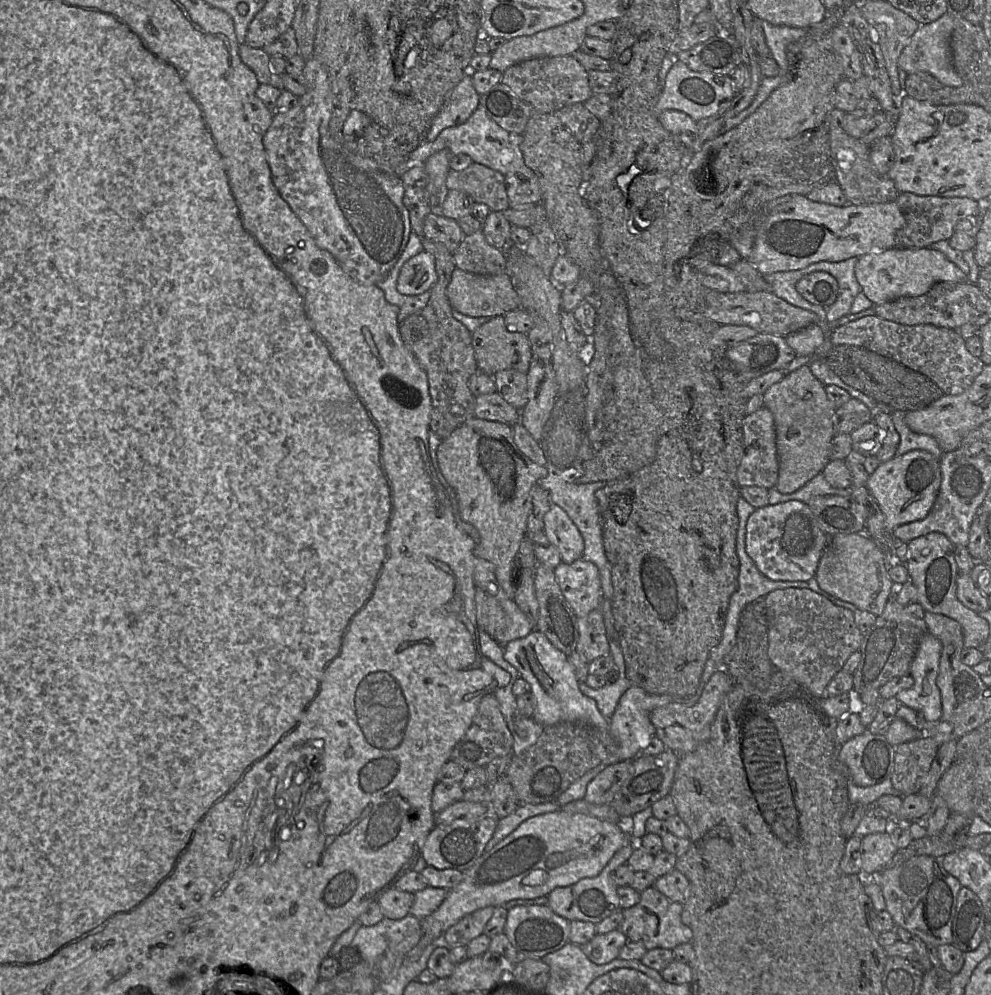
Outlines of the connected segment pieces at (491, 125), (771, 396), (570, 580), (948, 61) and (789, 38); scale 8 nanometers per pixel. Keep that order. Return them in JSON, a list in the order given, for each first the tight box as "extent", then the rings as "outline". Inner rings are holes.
[{"extent":[410,108,532,177],"outline":[[[477,108],[464,123],[447,127],[433,140],[424,140],[410,155],[410,164],[424,164],[434,153],[447,150],[450,154],[463,153],[472,161],[499,171],[503,176],[508,174],[532,177],[532,170],[524,162],[520,143],[521,134],[508,132],[492,120],[482,108]]]},{"extent":[762,365,836,494],"outline":[[[807,365],[789,372],[779,382],[771,385],[762,398],[764,406],[771,411],[775,423],[779,474],[774,488],[782,494],[791,494],[820,474],[830,460],[829,449],[835,435],[836,407],[829,401],[825,385],[813,375]]]},{"extent":[553,558,605,618],"outline":[[[580,558],[570,564],[561,562],[553,571],[565,600],[578,618],[601,607],[605,596],[593,563]]]},{"extent":[898,13,963,86],"outline":[[[946,13],[930,24],[920,25],[903,49],[898,59],[898,66],[907,74],[927,72],[947,86],[961,86],[963,80],[954,67],[951,50],[951,37],[955,22],[955,18]]]},{"extent":[755,18,808,71],"outline":[[[755,18],[755,21],[761,25],[771,51],[771,57],[779,65],[781,71],[785,71],[787,68],[787,46],[805,36],[808,29],[774,25],[759,18]]]}]

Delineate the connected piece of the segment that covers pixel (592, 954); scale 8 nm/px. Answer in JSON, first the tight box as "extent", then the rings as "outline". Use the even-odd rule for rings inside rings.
{"extent":[581,929,627,965],"outline":[[[616,929],[606,934],[596,934],[581,948],[591,962],[603,965],[617,959],[620,950],[627,942],[626,936]]]}

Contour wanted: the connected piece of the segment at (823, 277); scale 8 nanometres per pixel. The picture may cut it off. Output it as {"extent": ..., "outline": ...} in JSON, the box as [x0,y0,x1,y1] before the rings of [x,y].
{"extent":[796,271,838,307],"outline":[[[814,271],[802,277],[796,289],[810,303],[828,307],[837,299],[838,282],[827,272]]]}

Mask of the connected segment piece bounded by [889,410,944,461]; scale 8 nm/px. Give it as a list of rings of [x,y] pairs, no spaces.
[[[892,410],[889,415],[894,427],[900,436],[900,442],[896,448],[897,456],[903,455],[911,450],[923,450],[929,452],[939,461],[944,454],[937,441],[932,436],[913,432],[905,423],[907,412]]]

